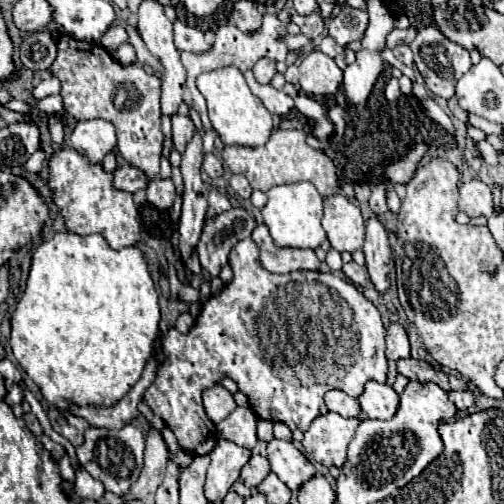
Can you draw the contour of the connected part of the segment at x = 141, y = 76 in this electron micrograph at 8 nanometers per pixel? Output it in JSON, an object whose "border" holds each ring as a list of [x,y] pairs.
{"border":[[[65,33],[57,39],[57,59],[49,69],[61,81],[65,111],[75,119],[107,119],[117,129],[117,151],[133,167],[155,179],[163,153],[161,133],[161,77],[149,75],[137,63],[121,65],[101,45],[77,41]]]}

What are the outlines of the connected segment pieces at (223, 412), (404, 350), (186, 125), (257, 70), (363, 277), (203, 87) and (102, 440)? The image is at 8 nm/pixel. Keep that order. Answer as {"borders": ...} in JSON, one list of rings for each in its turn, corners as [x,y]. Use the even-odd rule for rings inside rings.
{"borders":[[[[213,385],[213,387],[205,389],[203,405],[205,405],[207,417],[213,423],[219,423],[221,419],[225,419],[237,407],[233,395],[225,387],[221,387],[221,385]]],[[[391,323],[387,329],[387,359],[409,359],[409,339],[401,323]]],[[[173,115],[171,117],[171,123],[173,123],[173,147],[183,153],[187,143],[193,139],[193,133],[195,133],[195,125],[191,121],[189,115]]],[[[263,57],[253,65],[253,75],[259,83],[269,83],[275,73],[277,73],[275,71],[275,61],[269,59],[269,57]]],[[[345,263],[343,265],[343,273],[355,283],[355,285],[365,285],[369,281],[369,273],[367,273],[367,267],[359,267],[357,263]]],[[[221,67],[215,71],[209,71],[205,75],[199,75],[197,87],[207,99],[209,107],[209,119],[213,123],[213,129],[219,133],[221,141],[225,145],[265,145],[269,141],[269,135],[273,131],[273,119],[271,113],[265,109],[259,97],[255,97],[243,77],[243,73],[237,67]]],[[[125,423],[121,429],[87,427],[85,441],[79,447],[75,447],[77,459],[87,469],[87,473],[93,479],[99,479],[107,491],[117,495],[127,495],[131,485],[139,479],[143,467],[143,449],[145,449],[145,437],[133,423]]]]}

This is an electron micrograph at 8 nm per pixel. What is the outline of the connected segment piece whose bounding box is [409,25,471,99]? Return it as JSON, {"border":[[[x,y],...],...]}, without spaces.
{"border":[[[423,27],[419,29],[415,41],[409,45],[413,55],[415,55],[415,65],[419,69],[419,73],[425,79],[425,85],[431,89],[433,95],[449,99],[449,95],[453,95],[455,83],[471,69],[471,57],[469,51],[465,51],[461,45],[445,39],[441,35],[441,31],[437,31],[437,27]]]}

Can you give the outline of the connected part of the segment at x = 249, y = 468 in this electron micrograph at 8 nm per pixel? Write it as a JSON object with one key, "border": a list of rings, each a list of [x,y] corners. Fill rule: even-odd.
{"border":[[[253,453],[251,461],[243,467],[239,481],[241,481],[245,487],[257,487],[269,473],[271,473],[271,469],[269,469],[267,457],[263,457],[263,455],[259,455],[259,453]]]}

